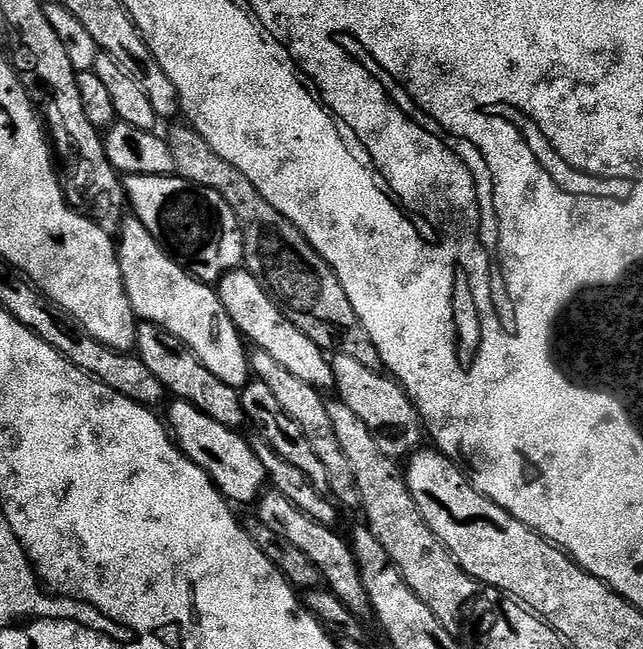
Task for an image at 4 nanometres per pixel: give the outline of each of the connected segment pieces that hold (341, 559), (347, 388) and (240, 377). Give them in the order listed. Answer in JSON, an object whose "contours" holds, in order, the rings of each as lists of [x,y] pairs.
{"contours":[[[[275,490],[265,491],[255,505],[254,511],[256,511],[254,512],[255,519],[260,520],[262,526],[270,526],[270,530],[282,534],[282,538],[298,546],[298,550],[302,550],[302,554],[306,554],[306,558],[314,562],[314,566],[320,572],[321,581],[328,591],[339,598],[342,606],[346,606],[355,616],[361,618],[373,615],[372,604],[368,601],[366,586],[362,582],[360,567],[356,565],[356,555],[352,553],[352,545],[345,537],[343,540],[339,536],[336,528],[327,528],[314,522],[314,518],[302,514],[302,510],[294,506],[294,502],[282,498],[282,494],[278,494]]],[[[332,356],[331,362],[335,395],[346,406],[350,406],[350,410],[354,410],[354,414],[358,414],[358,418],[362,418],[362,422],[376,434],[378,446],[382,446],[382,454],[397,462],[411,457],[421,447],[422,421],[404,389],[391,376],[369,370],[355,358]]],[[[128,218],[121,223],[118,255],[124,289],[137,317],[181,340],[226,386],[237,390],[246,387],[250,383],[250,352],[244,337],[230,322],[219,291],[185,272],[138,219]]]]}

